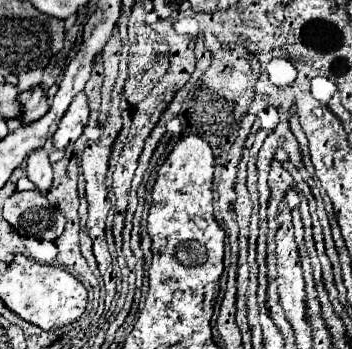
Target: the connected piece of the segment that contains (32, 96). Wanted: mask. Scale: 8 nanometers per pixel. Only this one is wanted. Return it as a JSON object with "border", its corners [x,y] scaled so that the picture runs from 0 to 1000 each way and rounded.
{"border":[[[94,246],[77,264],[60,264],[54,292],[65,298],[60,350],[111,344],[139,315],[139,287],[134,287],[134,269],[128,269],[128,258],[116,246]]]}

